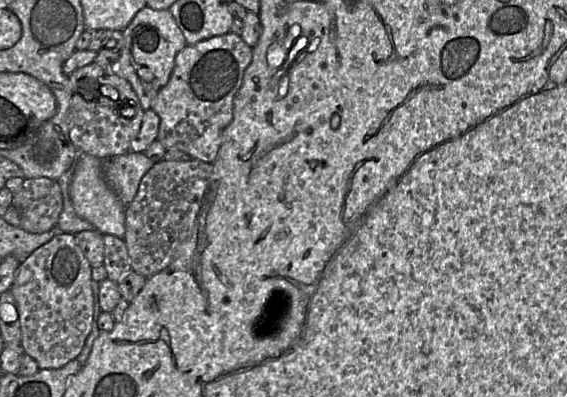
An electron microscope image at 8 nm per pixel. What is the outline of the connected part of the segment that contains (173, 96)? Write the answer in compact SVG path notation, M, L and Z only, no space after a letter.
M233 32L213 36L195 44L187 44L175 57L175 64L166 85L153 100L151 109L160 117L157 139L166 149L181 150L191 158L213 163L226 127L233 119L234 99L252 60L252 48Z

